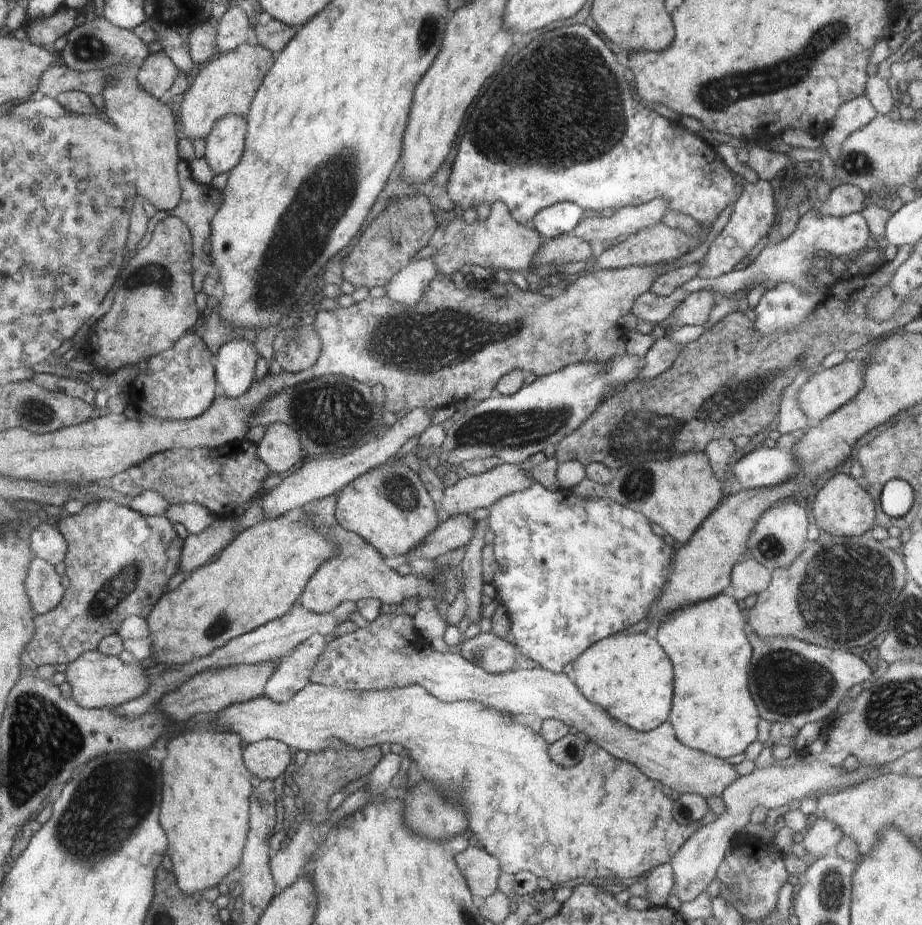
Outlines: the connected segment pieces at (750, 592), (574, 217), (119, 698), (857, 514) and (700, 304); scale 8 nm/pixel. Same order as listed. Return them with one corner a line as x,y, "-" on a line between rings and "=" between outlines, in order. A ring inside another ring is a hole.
744,558
734,565
731,572
731,593
735,601
745,599
747,596
757,596
763,593
771,581
771,570
758,564
752,558
=
564,201
538,211
532,219
542,240
549,240
571,233
583,219
585,213
577,204
=
99,650
82,653
76,661
68,664
65,674
66,681
72,689
71,698
78,703
78,706
86,709
114,709
125,705
141,695
147,685
137,661
125,663
118,656
104,655
=
843,470
836,471
836,475
832,476
823,488
820,488
812,510
817,527
829,535
857,537
866,531
872,531
876,526
875,502
870,498
868,491
=
702,289
690,293
680,306
675,309
670,317
662,323
649,323
638,319
636,331
642,334
650,334
654,326
662,326
667,329
679,328
688,324
704,324
710,316
712,306
714,306
714,291

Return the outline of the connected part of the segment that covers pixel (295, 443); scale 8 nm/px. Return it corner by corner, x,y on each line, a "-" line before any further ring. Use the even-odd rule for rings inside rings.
270,423
260,443
257,453
262,462
270,467
275,474
282,474
296,466
302,456
301,440
298,433
286,423

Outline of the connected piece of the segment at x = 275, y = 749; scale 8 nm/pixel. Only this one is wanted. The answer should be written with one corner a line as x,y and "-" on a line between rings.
262,739
244,748
244,764
261,780
273,780
288,768
292,756
286,743
274,739

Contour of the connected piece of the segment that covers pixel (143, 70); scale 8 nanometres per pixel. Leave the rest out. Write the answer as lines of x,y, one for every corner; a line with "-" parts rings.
162,50
148,54
138,68
137,79
147,91
155,97
162,98
179,74
180,70

